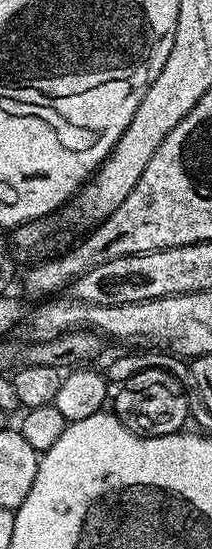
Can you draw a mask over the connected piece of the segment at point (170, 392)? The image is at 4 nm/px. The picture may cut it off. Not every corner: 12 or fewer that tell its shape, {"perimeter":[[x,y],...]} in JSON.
{"perimeter":[[165,370],[118,385],[113,415],[139,436],[188,427],[188,389]]}

